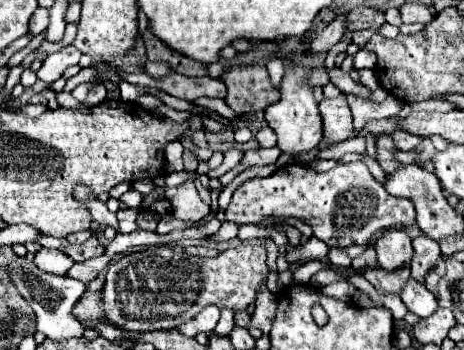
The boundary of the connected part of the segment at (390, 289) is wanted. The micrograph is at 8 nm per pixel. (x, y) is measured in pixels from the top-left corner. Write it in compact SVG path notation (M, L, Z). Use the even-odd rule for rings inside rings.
M403 267L401 271L397 271L393 275L389 275L387 271L381 271L381 269L367 269L367 271L363 271L363 275L365 275L367 281L371 281L375 285L375 289L379 293L395 293L395 295L399 295L405 281L409 279L409 267Z

